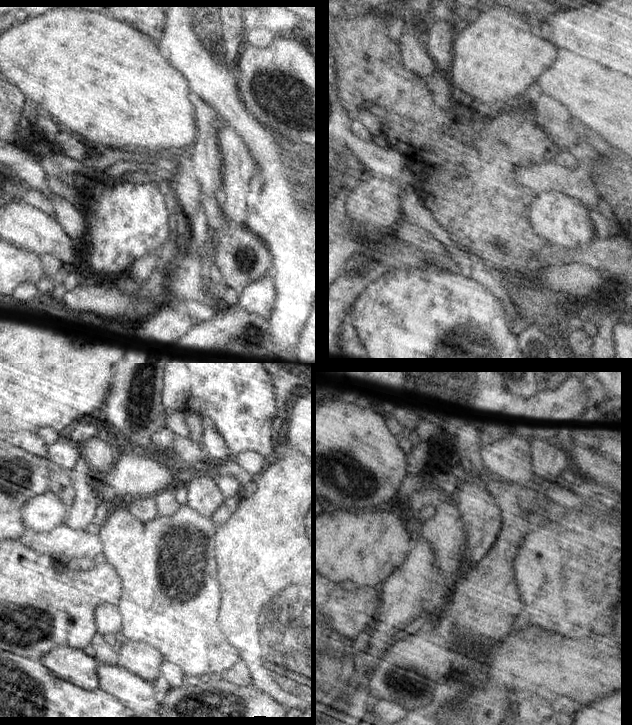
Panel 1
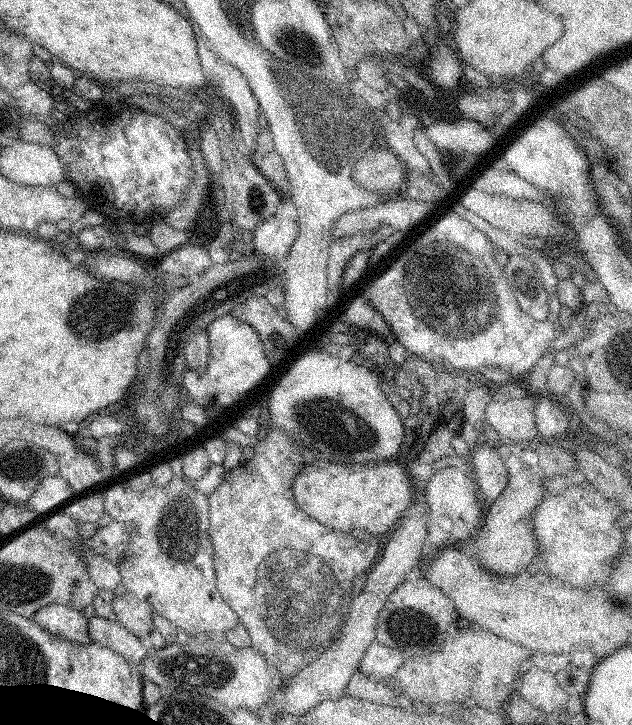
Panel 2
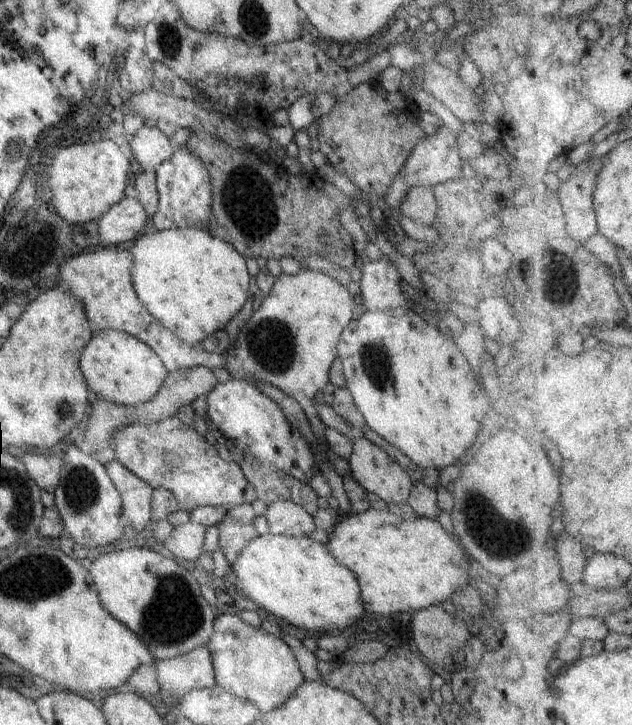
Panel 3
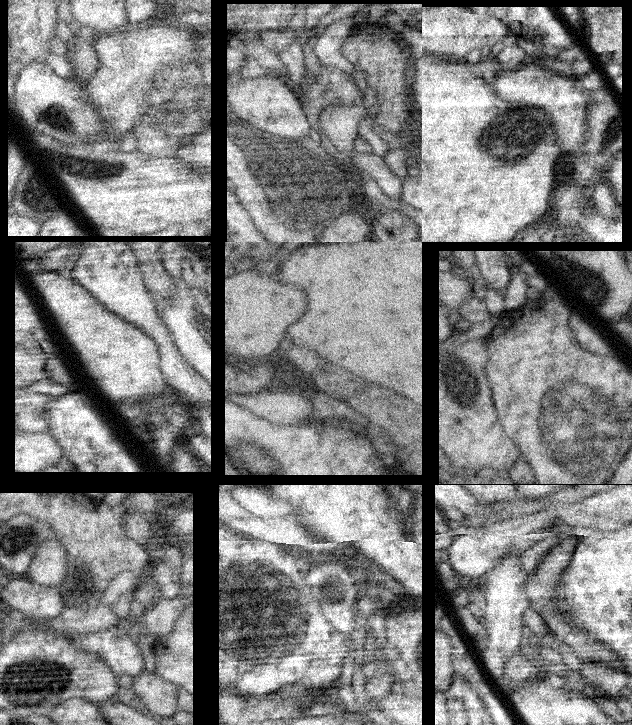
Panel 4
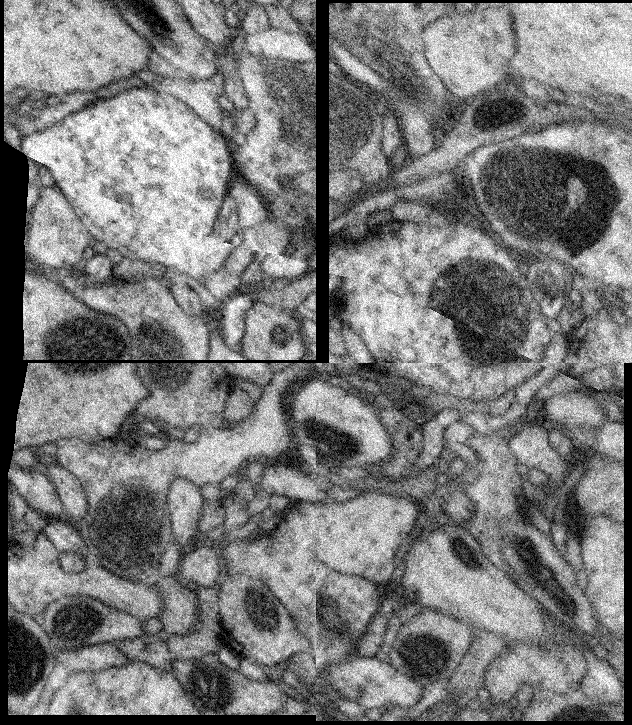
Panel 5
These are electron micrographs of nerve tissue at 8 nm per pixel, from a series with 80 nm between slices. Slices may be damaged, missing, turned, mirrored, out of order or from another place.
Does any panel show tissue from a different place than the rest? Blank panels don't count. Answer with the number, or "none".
3

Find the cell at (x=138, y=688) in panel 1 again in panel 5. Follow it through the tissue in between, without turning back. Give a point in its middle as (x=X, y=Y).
(x=150, y=649)

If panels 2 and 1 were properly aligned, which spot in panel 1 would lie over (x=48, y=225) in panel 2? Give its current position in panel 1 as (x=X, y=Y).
(x=30, y=291)

